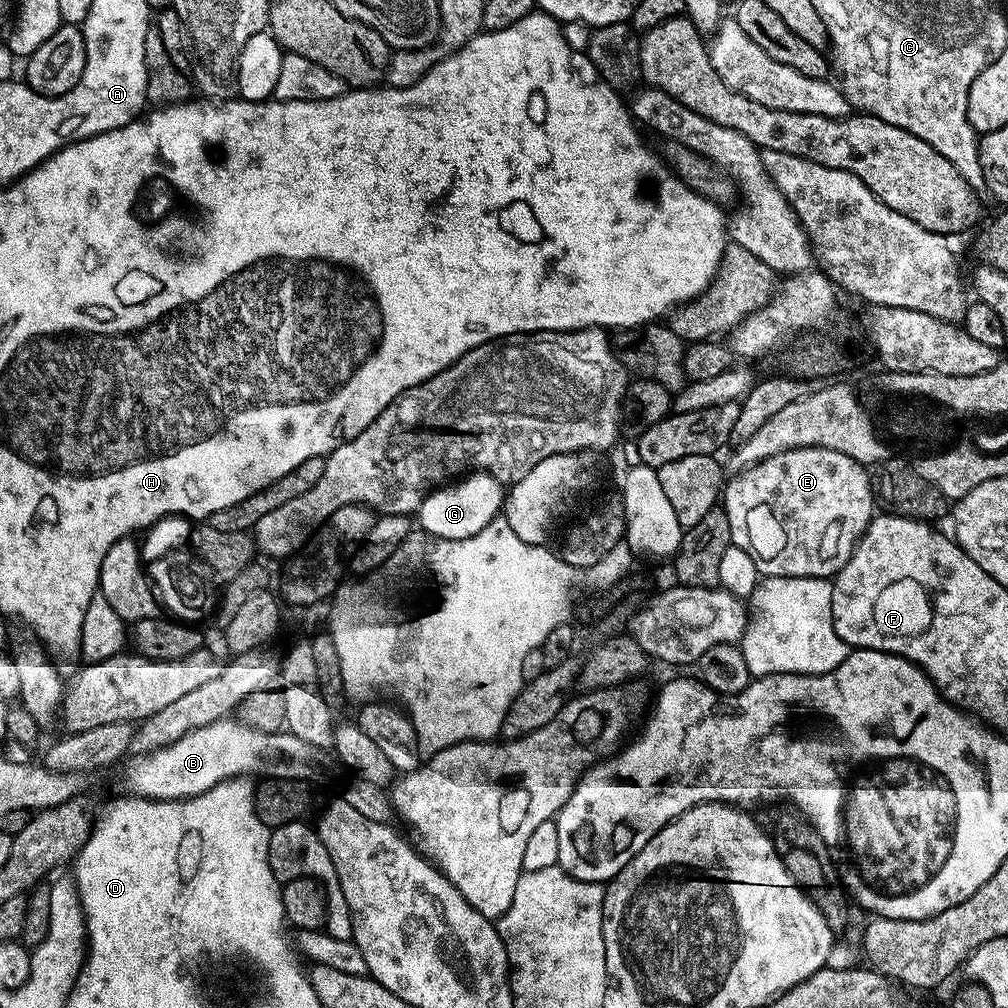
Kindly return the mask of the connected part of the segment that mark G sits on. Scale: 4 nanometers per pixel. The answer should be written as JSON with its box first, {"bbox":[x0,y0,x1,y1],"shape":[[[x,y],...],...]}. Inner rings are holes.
{"bbox":[418,470,505,540],"shape":[[[477,470],[437,488],[424,499],[418,513],[419,531],[438,540],[470,538],[486,527],[495,516],[501,515],[505,499],[505,485],[491,472]]]}

